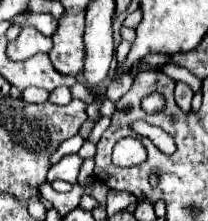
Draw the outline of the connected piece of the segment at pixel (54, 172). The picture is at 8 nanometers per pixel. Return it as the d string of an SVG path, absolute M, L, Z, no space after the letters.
M67 154L61 158L61 162L53 164L49 168L49 174L47 174L47 180L65 180L65 182L77 182L77 176L79 176L79 170L81 170L81 164L83 164L83 158L79 154Z

